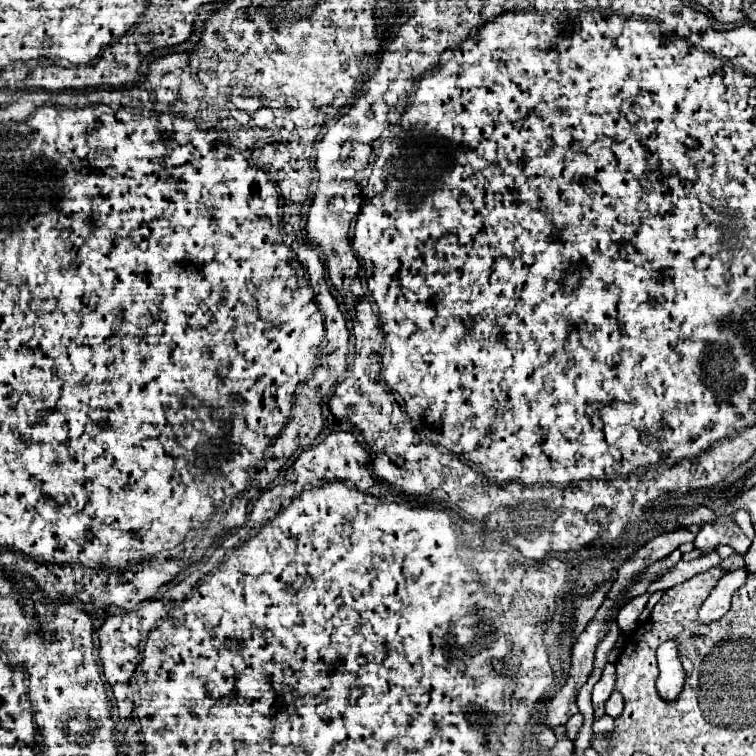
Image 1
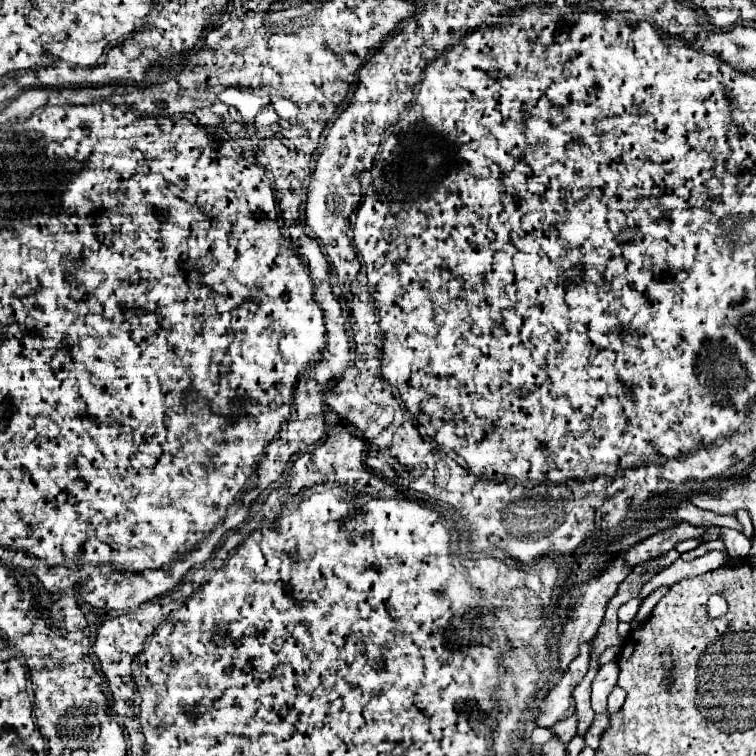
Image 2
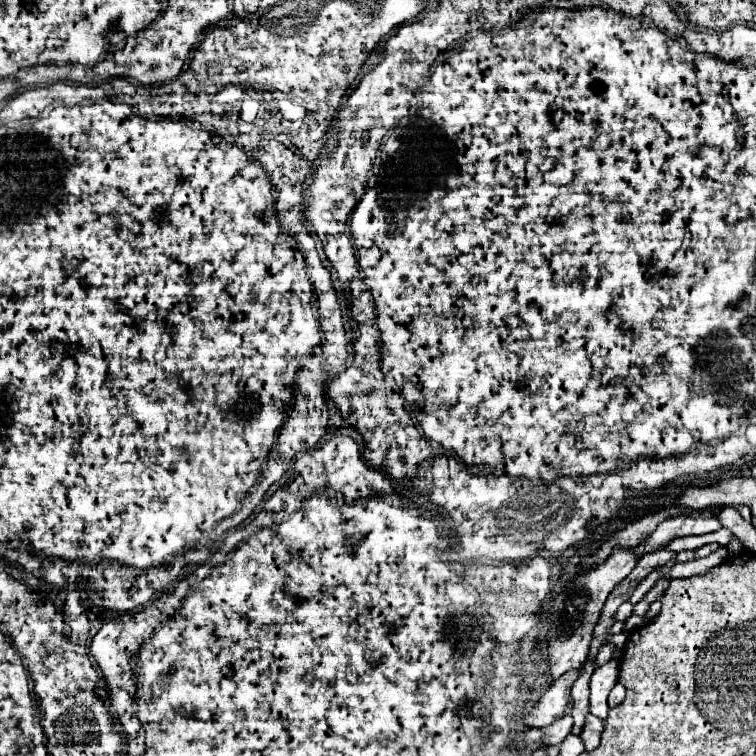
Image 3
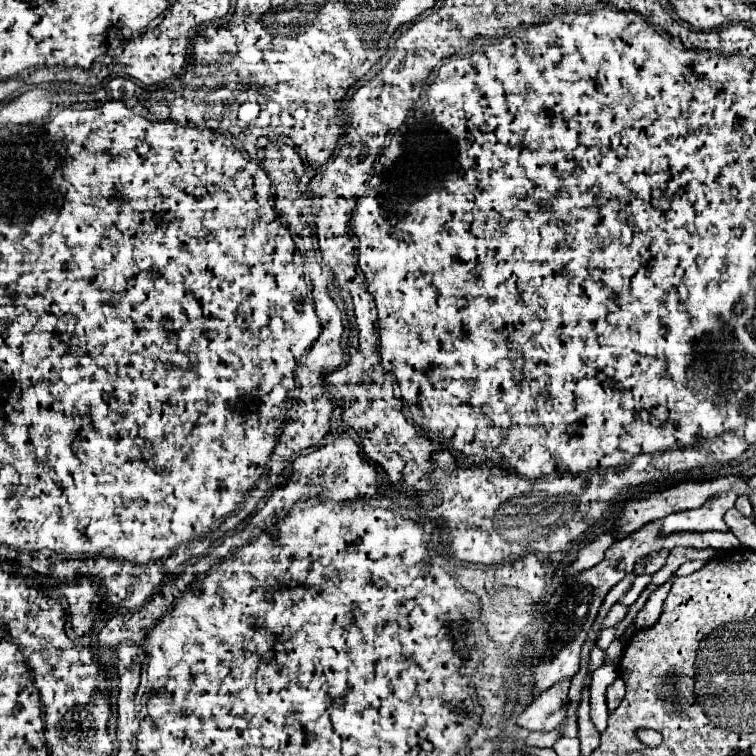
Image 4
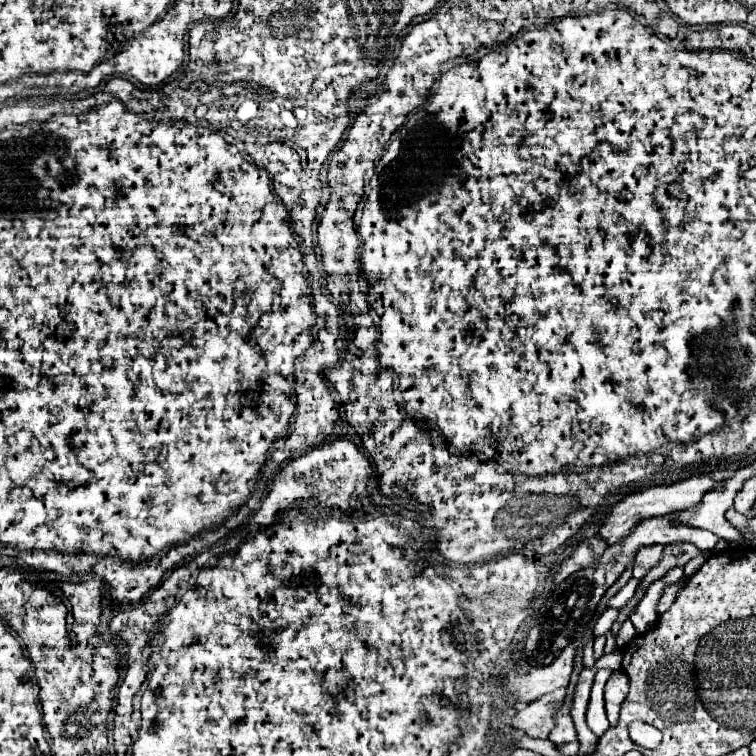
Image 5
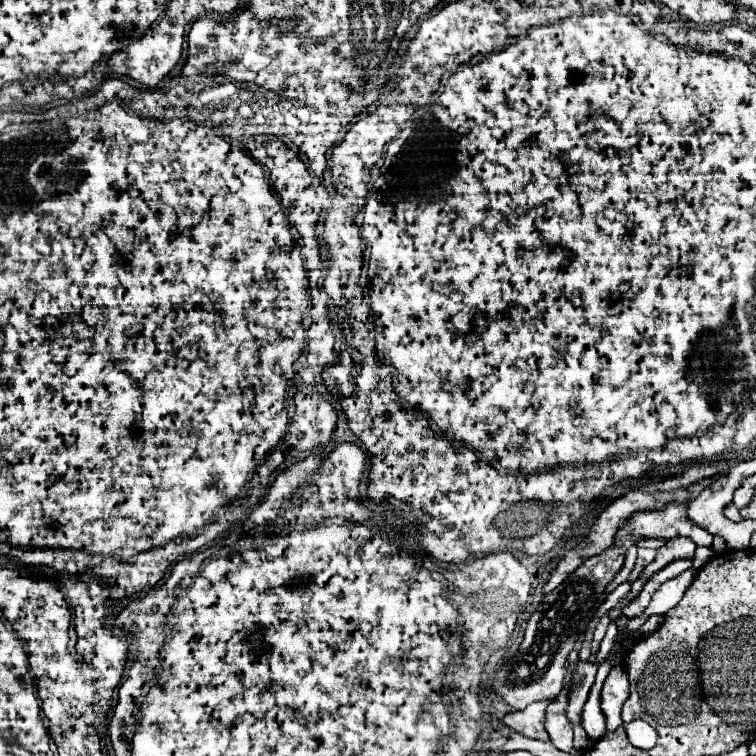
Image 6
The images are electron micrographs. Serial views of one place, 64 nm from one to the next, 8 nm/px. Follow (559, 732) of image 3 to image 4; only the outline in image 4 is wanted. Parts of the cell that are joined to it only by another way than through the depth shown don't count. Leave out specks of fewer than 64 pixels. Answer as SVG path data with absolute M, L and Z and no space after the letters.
M560 728L548 732L548 734L532 732L532 734L528 734L528 738L524 738L524 744L526 746L534 746L534 748L550 748L558 740L558 734L560 734Z

